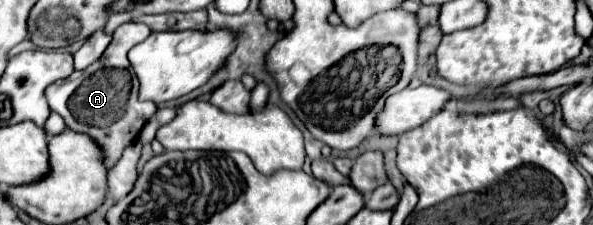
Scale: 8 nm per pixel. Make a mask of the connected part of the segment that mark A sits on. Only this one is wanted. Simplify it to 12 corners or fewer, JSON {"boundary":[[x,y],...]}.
{"boundary":[[121,24],[89,68],[45,88],[67,128],[119,160],[157,110],[139,102],[129,48],[151,30]]}

